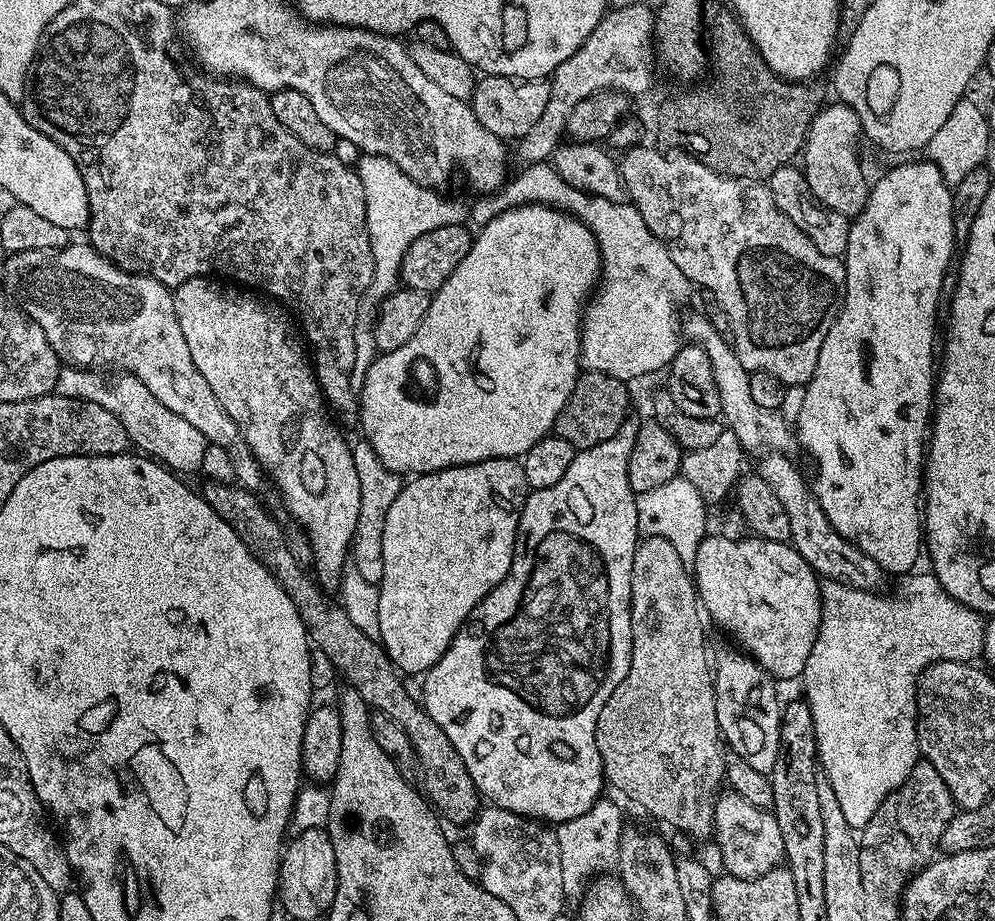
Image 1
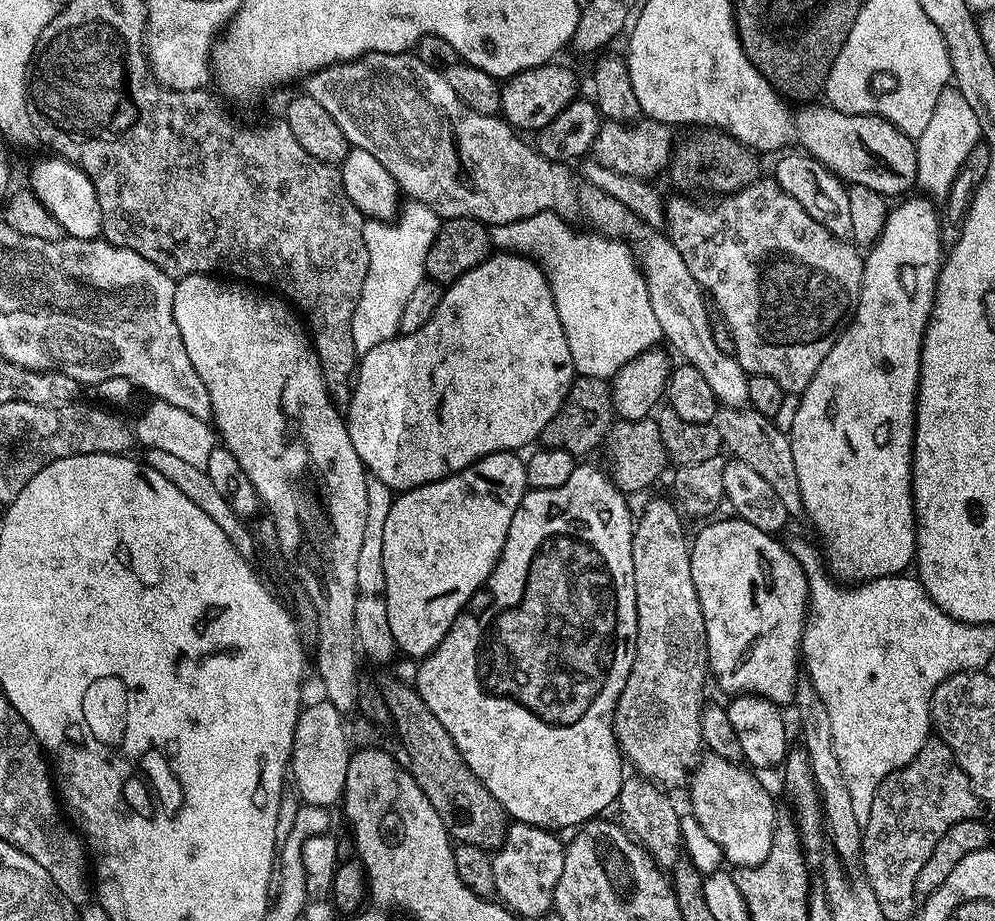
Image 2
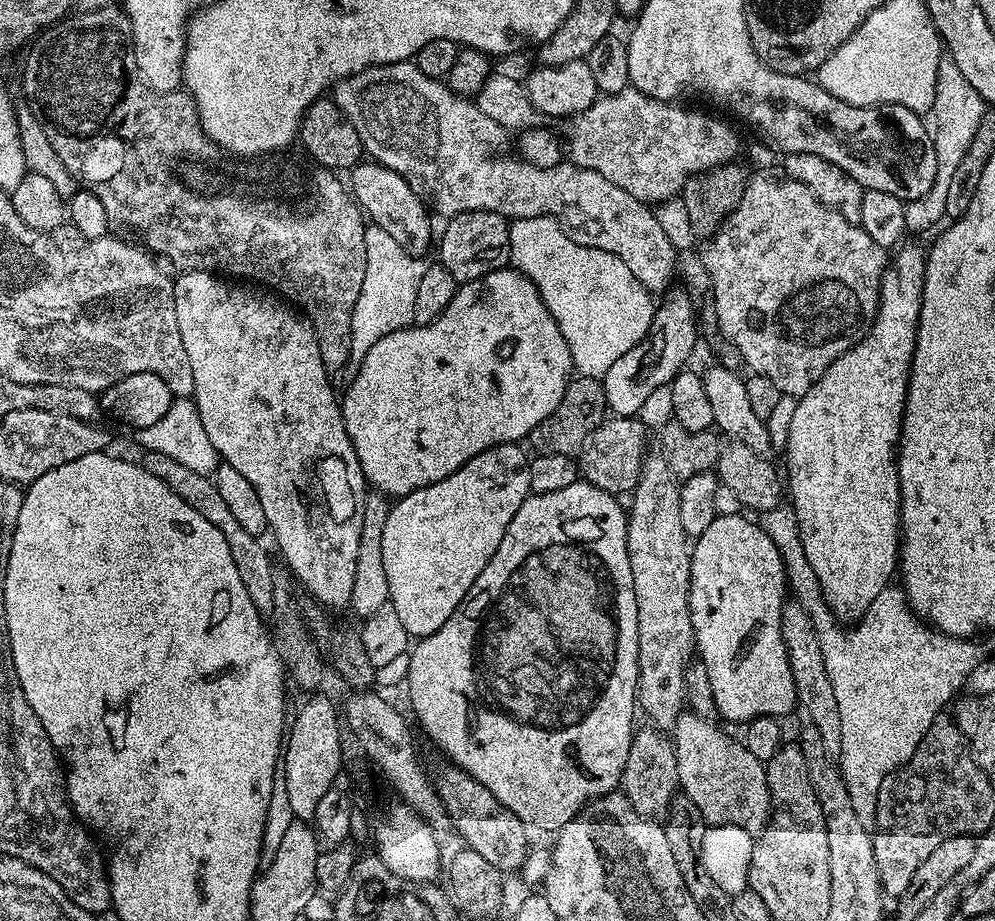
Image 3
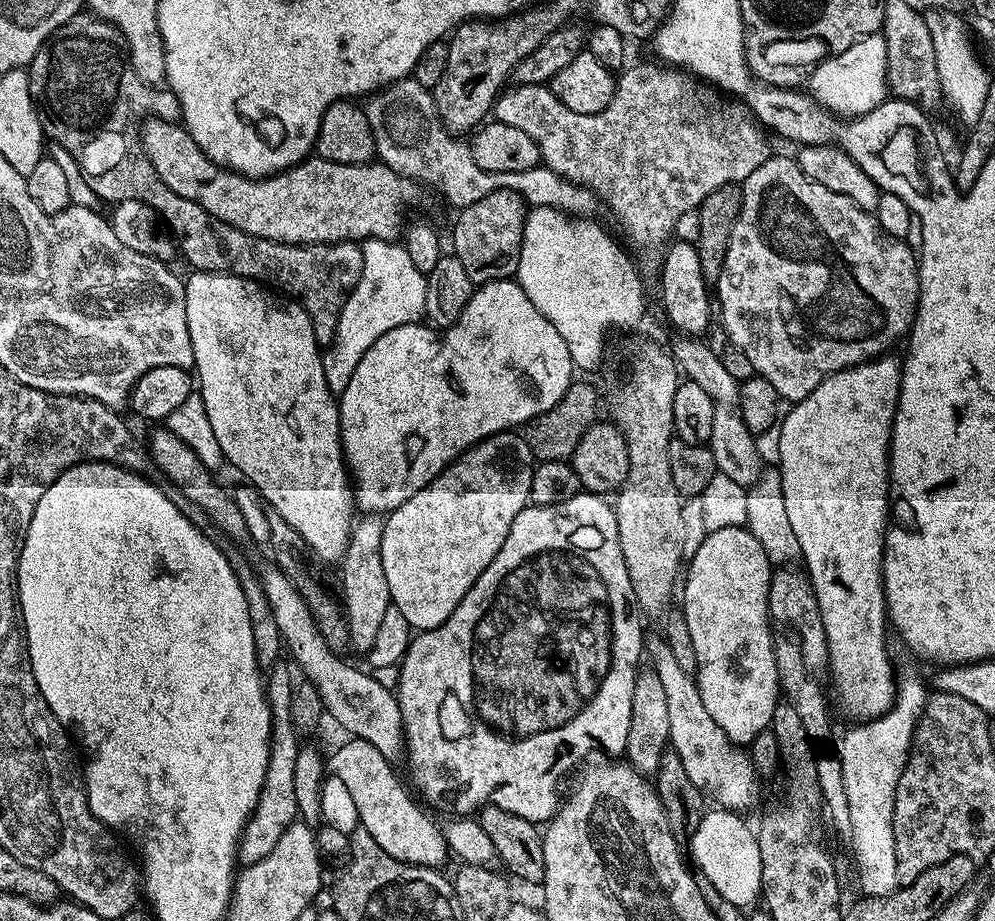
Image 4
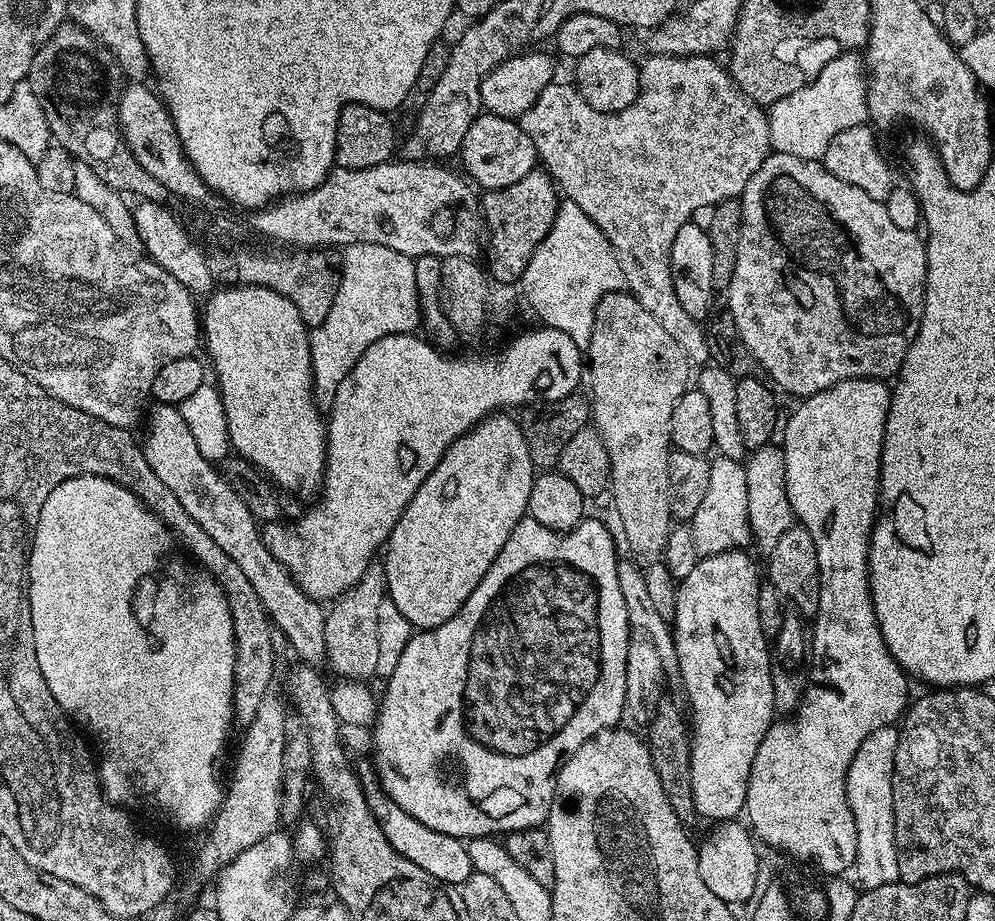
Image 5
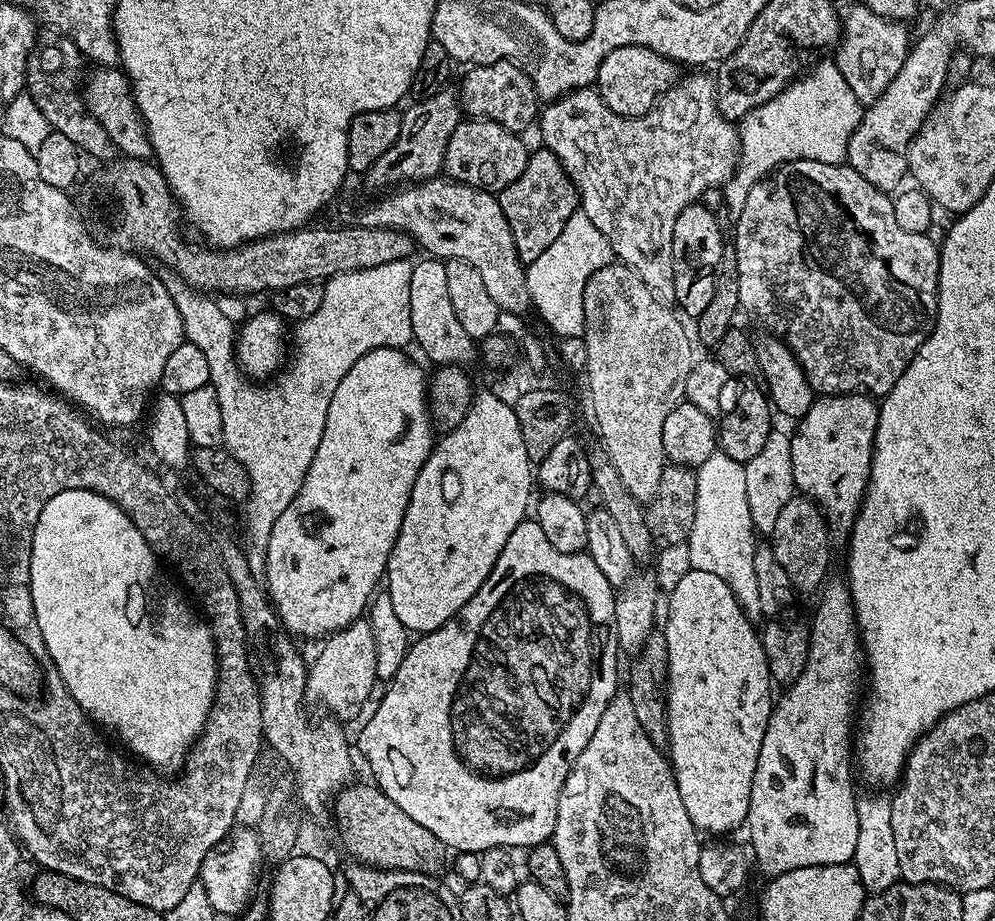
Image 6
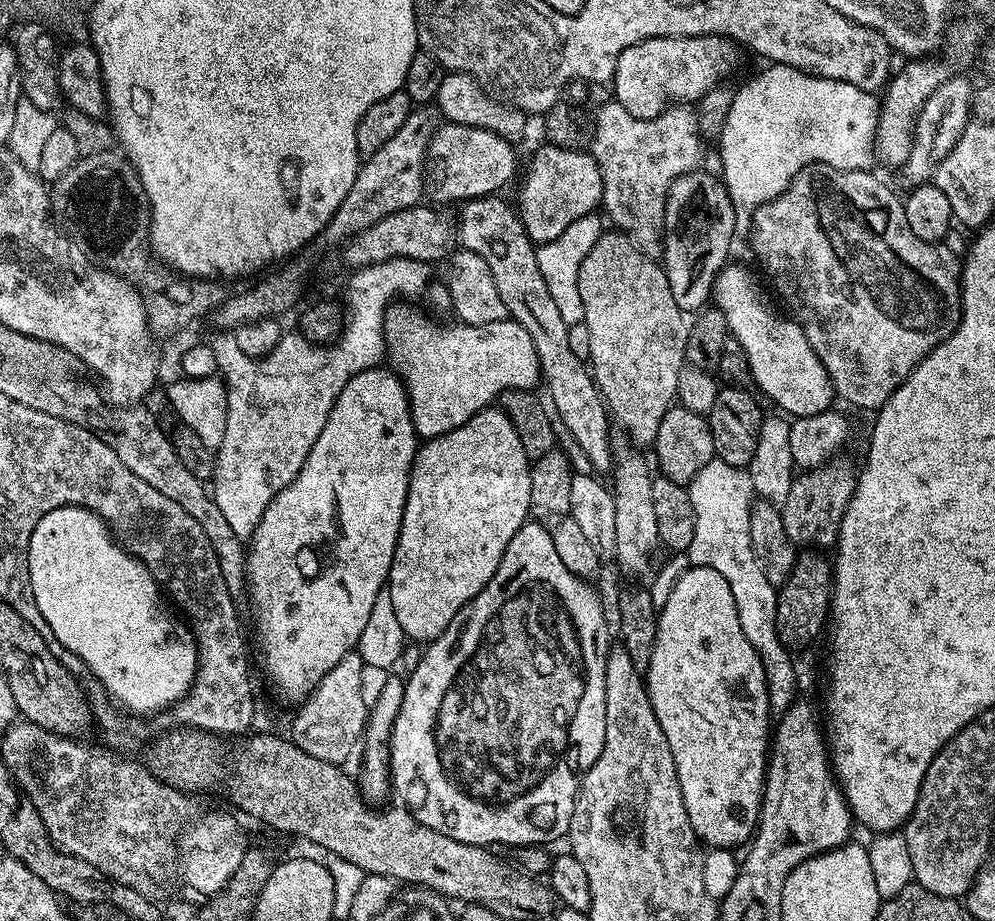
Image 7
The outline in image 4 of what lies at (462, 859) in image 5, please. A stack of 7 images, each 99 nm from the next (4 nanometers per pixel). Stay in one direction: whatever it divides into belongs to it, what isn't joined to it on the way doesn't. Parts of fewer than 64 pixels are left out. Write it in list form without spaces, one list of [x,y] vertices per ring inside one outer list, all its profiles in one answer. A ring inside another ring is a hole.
[[[351,737],[346,740],[342,746],[338,747],[331,758],[326,762],[327,771],[343,781],[349,789],[353,801],[358,809],[360,826],[367,830],[372,841],[382,848],[386,854],[390,854],[396,861],[403,864],[422,865],[425,868],[438,868],[448,859],[450,849],[445,842],[443,829],[424,812],[423,807],[410,796],[411,791],[400,782],[394,768],[395,765],[382,754],[380,750],[375,749],[370,742],[365,739]]]

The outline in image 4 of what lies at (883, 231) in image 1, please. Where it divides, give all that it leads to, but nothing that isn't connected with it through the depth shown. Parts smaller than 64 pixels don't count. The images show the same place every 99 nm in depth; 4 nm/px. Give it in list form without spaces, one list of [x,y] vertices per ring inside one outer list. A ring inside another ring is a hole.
[[[892,354],[876,357],[875,360],[865,360],[863,364],[855,364],[841,372],[835,372],[826,377],[806,398],[795,401],[792,409],[781,424],[779,439],[779,469],[782,482],[782,499],[786,501],[786,515],[794,535],[798,538],[802,564],[805,564],[806,575],[812,583],[814,594],[817,596],[818,608],[821,611],[822,627],[825,631],[826,646],[829,650],[827,675],[832,675],[832,684],[836,687],[836,700],[840,708],[856,722],[874,720],[884,716],[896,702],[897,673],[892,673],[892,660],[888,657],[887,632],[890,626],[888,607],[884,601],[884,535],[888,533],[890,523],[890,485],[888,483],[888,445],[892,443],[892,423],[896,413],[896,403],[900,397],[900,373],[902,364]]]

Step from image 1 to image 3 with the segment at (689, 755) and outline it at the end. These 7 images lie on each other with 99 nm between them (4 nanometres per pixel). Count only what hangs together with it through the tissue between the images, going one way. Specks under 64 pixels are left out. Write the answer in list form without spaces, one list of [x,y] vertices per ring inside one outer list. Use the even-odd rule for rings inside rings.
[[[662,454],[645,455],[642,474],[636,489],[630,493],[632,508],[627,509],[628,553],[630,554],[630,574],[634,578],[634,594],[638,602],[638,666],[640,680],[636,683],[636,699],[641,713],[649,716],[657,729],[668,730],[680,717],[685,707],[684,668],[694,652],[692,623],[690,622],[690,570],[692,550],[690,537],[682,530],[682,518],[678,511],[680,489],[672,475],[668,460]]]

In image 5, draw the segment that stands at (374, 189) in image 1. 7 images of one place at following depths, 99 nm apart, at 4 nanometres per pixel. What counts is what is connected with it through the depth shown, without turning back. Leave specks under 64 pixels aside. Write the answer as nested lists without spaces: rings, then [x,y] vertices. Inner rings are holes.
[[[349,244],[343,252],[334,306],[330,306],[326,322],[310,332],[314,399],[324,410],[332,407],[338,386],[342,386],[346,374],[354,370],[358,358],[362,358],[374,342],[387,336],[415,333],[421,323],[413,257],[377,244]]]

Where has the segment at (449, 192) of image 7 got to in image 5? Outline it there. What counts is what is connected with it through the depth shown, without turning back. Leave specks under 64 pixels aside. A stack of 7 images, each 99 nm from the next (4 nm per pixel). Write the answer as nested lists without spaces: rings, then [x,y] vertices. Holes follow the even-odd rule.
[[[487,114],[477,116],[470,130],[466,130],[458,160],[464,163],[463,171],[467,179],[473,185],[481,184],[481,189],[484,190],[514,186],[514,182],[526,178],[526,174],[533,172],[538,164],[534,142],[530,142],[526,130],[522,130],[517,121]]]

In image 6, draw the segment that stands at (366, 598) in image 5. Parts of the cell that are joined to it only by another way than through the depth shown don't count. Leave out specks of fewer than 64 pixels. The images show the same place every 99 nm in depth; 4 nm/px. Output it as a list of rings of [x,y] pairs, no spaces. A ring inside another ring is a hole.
[[[367,619],[355,620],[350,626],[332,633],[323,641],[320,653],[308,664],[308,690],[307,695],[312,696],[324,708],[329,708],[331,715],[336,718],[345,718],[356,708],[359,700],[368,700],[372,696],[372,687],[378,684],[375,672],[374,635]]]

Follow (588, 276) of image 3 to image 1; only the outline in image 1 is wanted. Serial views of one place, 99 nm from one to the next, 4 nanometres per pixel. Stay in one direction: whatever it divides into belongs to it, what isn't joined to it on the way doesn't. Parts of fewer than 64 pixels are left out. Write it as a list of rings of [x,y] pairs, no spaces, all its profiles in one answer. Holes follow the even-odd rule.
[[[551,163],[530,164],[519,169],[516,177],[513,175],[510,184],[516,187],[516,192],[524,202],[544,204],[548,208],[557,208],[581,220],[596,236],[600,247],[600,278],[594,295],[587,301],[582,313],[580,325],[580,362],[589,372],[610,374],[625,382],[633,382],[647,372],[667,369],[672,359],[676,357],[677,348],[681,347],[682,336],[678,331],[678,316],[676,320],[676,303],[688,296],[690,281],[678,266],[674,266],[674,258],[670,258],[668,247],[656,237],[642,222],[642,214],[630,202],[621,202],[591,196],[588,192],[570,186],[556,173]]]

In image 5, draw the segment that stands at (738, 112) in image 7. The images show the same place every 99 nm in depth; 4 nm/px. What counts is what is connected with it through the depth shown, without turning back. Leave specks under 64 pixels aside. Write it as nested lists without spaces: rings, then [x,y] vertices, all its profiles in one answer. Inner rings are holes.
[[[856,52],[842,53],[838,58],[834,58],[834,62],[830,62],[820,71],[814,82],[810,82],[802,90],[794,90],[794,94],[774,102],[767,109],[771,151],[794,154],[794,158],[802,158],[803,160],[820,160],[834,134],[838,134],[842,130],[856,128],[868,120],[867,93],[868,86],[863,59]]]

